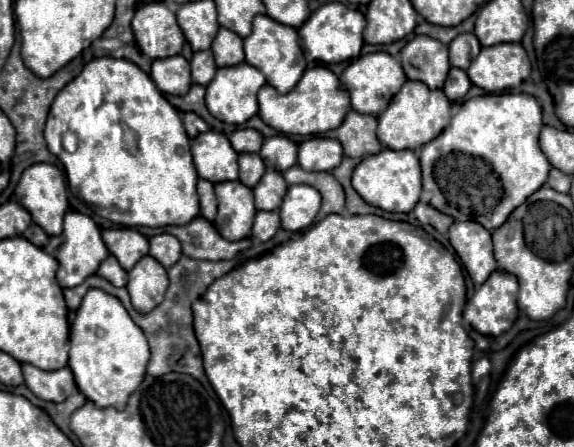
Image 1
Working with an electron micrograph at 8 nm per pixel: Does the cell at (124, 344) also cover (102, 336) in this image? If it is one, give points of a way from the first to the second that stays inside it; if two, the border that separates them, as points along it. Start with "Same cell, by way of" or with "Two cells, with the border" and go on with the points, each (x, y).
Same cell, by way of (113, 338)

